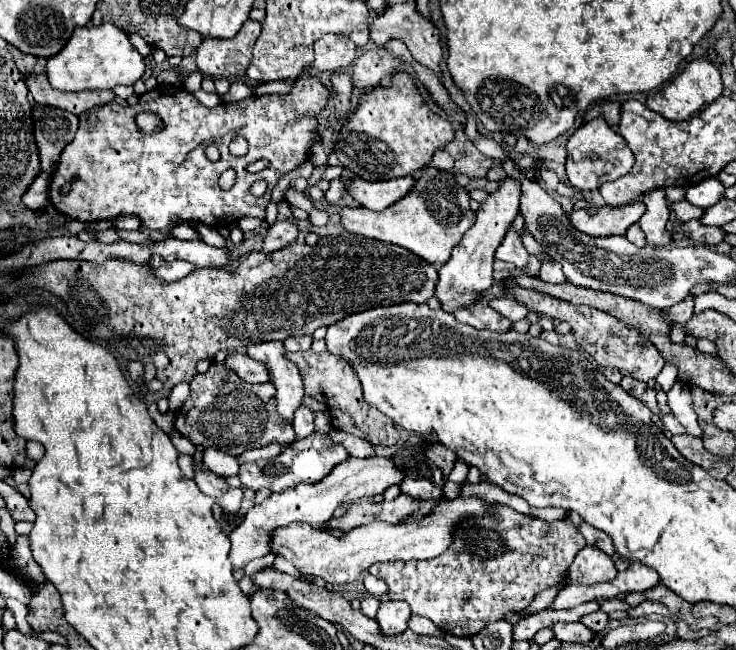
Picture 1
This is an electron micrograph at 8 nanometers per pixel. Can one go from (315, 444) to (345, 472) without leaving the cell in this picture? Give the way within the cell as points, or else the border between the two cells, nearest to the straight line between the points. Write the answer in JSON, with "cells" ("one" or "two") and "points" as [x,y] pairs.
{"cells":"two","points":[[271,492],[283,493],[288,489],[295,489],[301,484],[318,483],[336,465],[343,463],[348,458]]}

